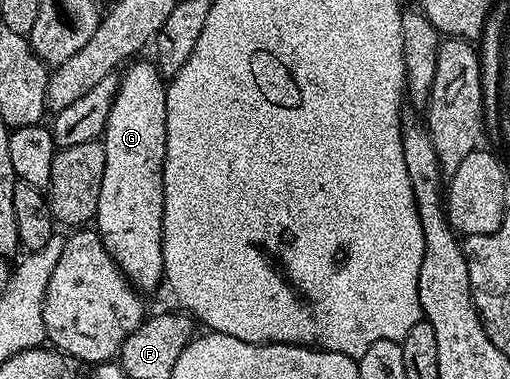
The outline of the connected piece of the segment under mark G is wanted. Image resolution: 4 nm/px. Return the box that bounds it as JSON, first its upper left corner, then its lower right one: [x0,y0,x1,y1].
[93,62,167,293]

